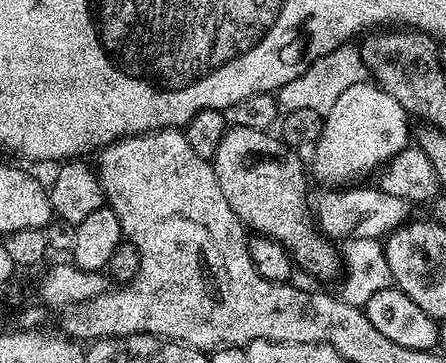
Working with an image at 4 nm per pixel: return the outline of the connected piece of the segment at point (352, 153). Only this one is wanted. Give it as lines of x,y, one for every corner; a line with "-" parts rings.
365,80
358,84
354,84
353,87
350,87
343,92
342,95
338,96
336,100
334,100
333,107
323,115
323,126
321,128
321,132
319,136
317,136
314,145
311,147
312,151
312,168
310,164
310,170
316,173
316,178
318,181
317,183
323,184
325,187
328,188
344,188
347,187
349,184
356,184
359,183
361,180
359,178
364,178
367,174
375,175
377,171
381,168
388,165
388,162
391,161
396,154
402,152
404,149
410,146
410,130
408,134
408,122
410,123
410,115
404,111
402,108
402,104
398,104
398,100
396,97
392,95
391,92
373,84
371,81

